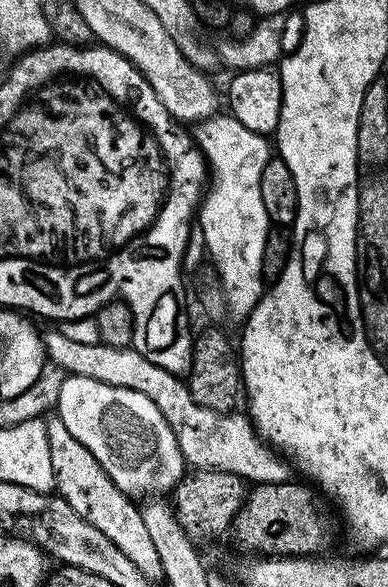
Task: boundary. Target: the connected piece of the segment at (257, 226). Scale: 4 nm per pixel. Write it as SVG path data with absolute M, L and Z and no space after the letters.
M214 115L196 126L195 144L205 156L211 180L207 192L199 206L199 229L205 240L205 249L217 268L216 280L221 293L225 297L226 311L230 318L244 319L249 312L261 302L263 285L261 276L265 273L265 244L269 241L271 222L267 215L267 207L263 207L263 195L259 191L259 183L263 179L263 167L267 167L271 156L271 145L264 141L244 120L237 117L221 117Z

